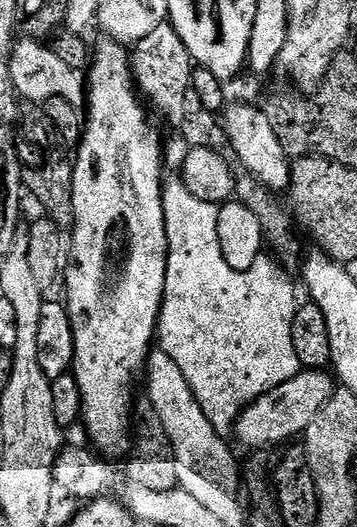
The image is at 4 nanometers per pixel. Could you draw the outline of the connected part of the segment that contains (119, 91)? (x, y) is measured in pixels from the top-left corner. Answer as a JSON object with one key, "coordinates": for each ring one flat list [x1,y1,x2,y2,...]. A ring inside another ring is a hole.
{"coordinates":[[105,38,98,48,94,47,91,52,91,63,87,69,87,119,83,124,83,131,81,133,81,143,76,145,75,159,73,161,73,227,71,229,71,263,66,267,63,273,63,285,65,284,65,296,63,295,64,303,69,310,69,317,71,318,71,330,75,334,75,358,73,359,73,367,71,374,79,382,79,394,83,394,83,406,81,407,81,420,85,428,89,431,89,436,102,448,100,451,105,452,121,452,124,453,127,448,127,441,131,436,131,424,129,428,129,416,131,420,131,409,134,407,135,399,133,400,133,383,138,383,139,377,142,375,143,369,146,367,149,359,149,353,155,344,155,337,157,335,157,320,161,317,161,303,163,302,163,294,165,293,165,279,167,278,167,258,169,257,169,243,167,242,167,230,165,229,165,219,163,218,163,198,161,197,161,190,163,187,163,175,161,176,161,136,153,129,151,121,145,117,147,113,146,105,143,103,142,97,135,91,135,81,133,78,133,70,131,67,131,52,124,43,118,42,113,38]]}

